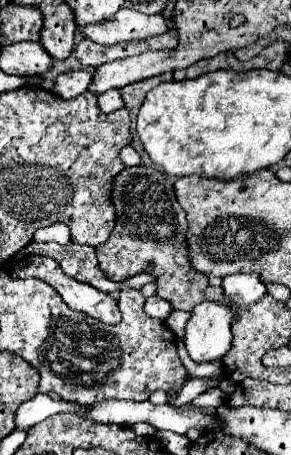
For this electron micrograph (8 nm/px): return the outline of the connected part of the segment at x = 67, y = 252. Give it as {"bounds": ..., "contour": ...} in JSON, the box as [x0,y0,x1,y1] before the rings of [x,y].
{"bounds":[37,243,154,293],"contour":[[[41,243],[37,245],[37,253],[43,257],[51,257],[55,259],[61,269],[81,281],[87,283],[103,293],[113,293],[113,291],[121,291],[121,289],[141,288],[145,284],[154,281],[150,273],[142,273],[126,279],[123,282],[109,281],[103,271],[99,269],[99,261],[95,257],[95,249],[89,245],[79,245],[79,243],[67,243],[67,245],[59,245],[59,243]]]}

